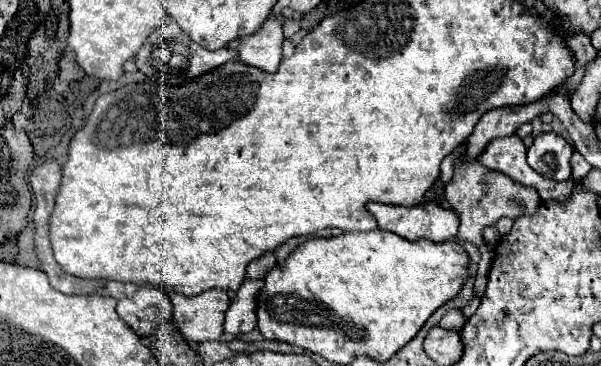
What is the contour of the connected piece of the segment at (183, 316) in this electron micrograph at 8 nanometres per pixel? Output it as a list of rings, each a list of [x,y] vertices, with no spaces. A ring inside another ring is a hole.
[[[206,290],[198,296],[180,296],[168,292],[172,314],[184,338],[194,342],[218,340],[224,332],[224,314],[228,310],[228,294],[224,290]]]

